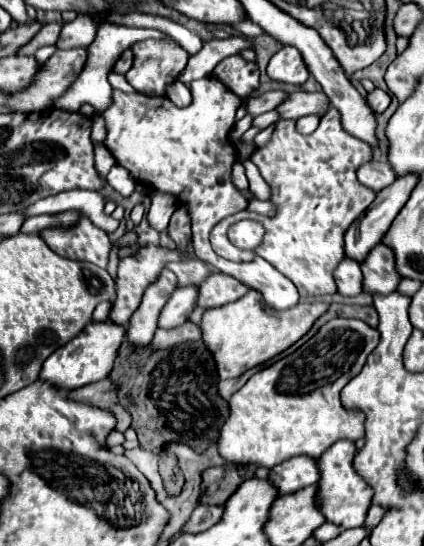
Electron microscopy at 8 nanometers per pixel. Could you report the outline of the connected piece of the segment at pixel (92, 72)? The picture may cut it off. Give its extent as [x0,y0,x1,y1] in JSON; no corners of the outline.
[54,25,166,115]

